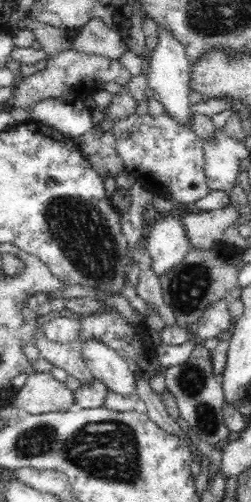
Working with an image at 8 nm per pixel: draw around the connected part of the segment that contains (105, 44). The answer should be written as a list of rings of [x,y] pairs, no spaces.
[[[99,20],[89,21],[72,42],[73,48],[79,52],[97,54],[109,59],[122,59],[126,56],[126,45],[117,31]]]

